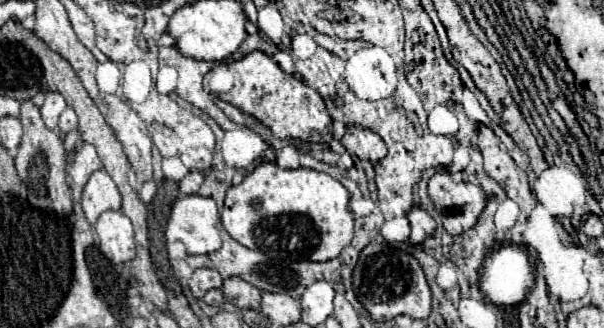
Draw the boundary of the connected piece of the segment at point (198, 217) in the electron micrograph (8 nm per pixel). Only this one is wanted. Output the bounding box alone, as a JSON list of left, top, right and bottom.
[165,195,221,255]

